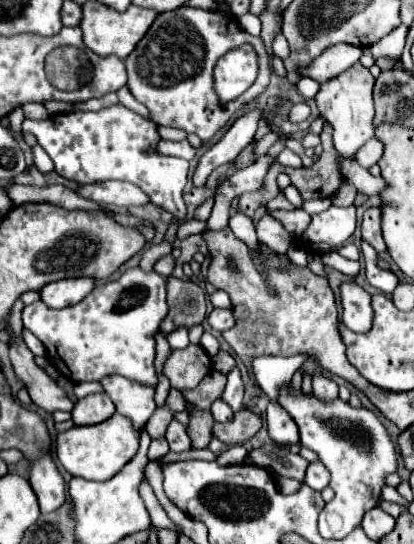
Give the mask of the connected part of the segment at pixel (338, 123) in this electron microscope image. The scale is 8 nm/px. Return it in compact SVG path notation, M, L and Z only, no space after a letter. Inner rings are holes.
M356 62L346 72L342 72L338 76L334 76L332 80L324 82L320 86L320 92L316 94L318 112L326 122L332 124L332 128L334 128L334 146L346 158L354 158L358 148L374 136L372 88L374 88L372 74L360 62Z

